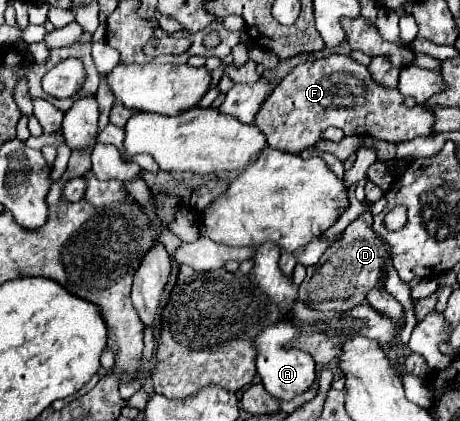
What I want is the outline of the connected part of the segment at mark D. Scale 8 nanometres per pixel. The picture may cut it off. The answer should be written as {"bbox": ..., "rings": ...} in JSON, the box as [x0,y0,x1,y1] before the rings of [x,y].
{"bbox":[299,213,389,311],"rings":[[[363,213],[343,231],[341,239],[327,247],[317,265],[307,267],[307,277],[299,285],[299,299],[317,311],[349,311],[361,305],[367,293],[379,285],[389,257],[389,245],[371,227],[371,213]]]}

